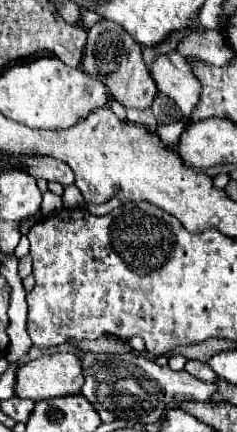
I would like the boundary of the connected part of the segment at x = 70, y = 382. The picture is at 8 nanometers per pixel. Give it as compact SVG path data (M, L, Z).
M52 354L26 362L16 374L16 396L34 402L78 394L84 384L76 354Z

